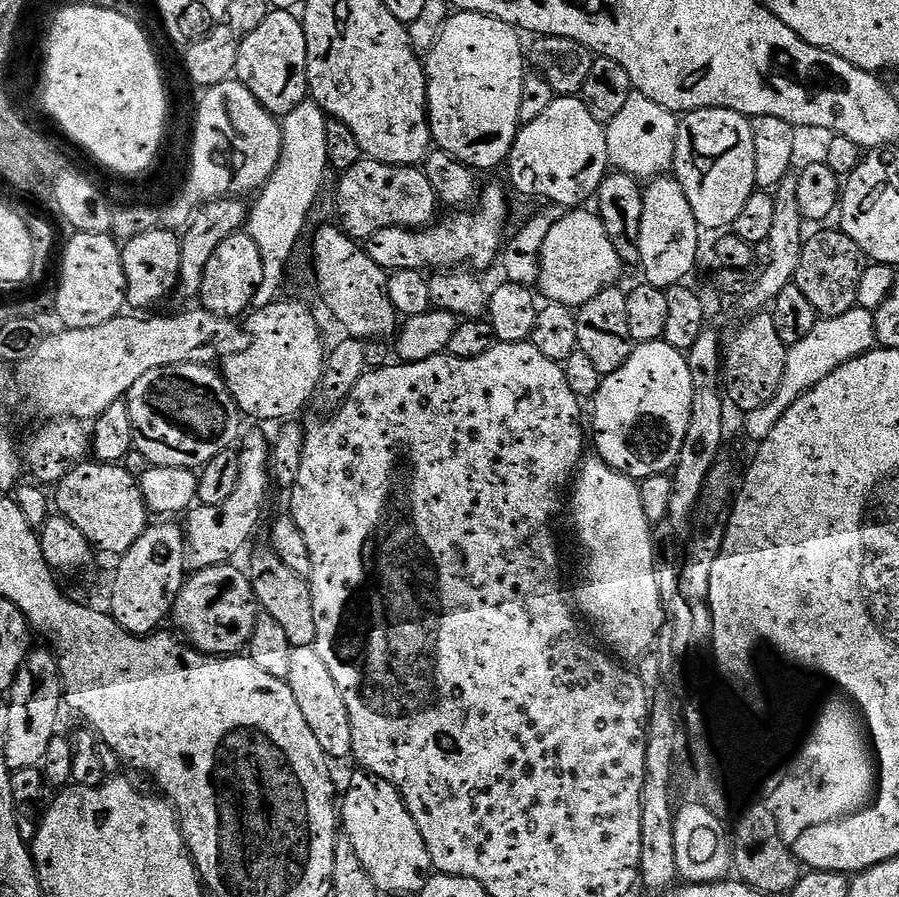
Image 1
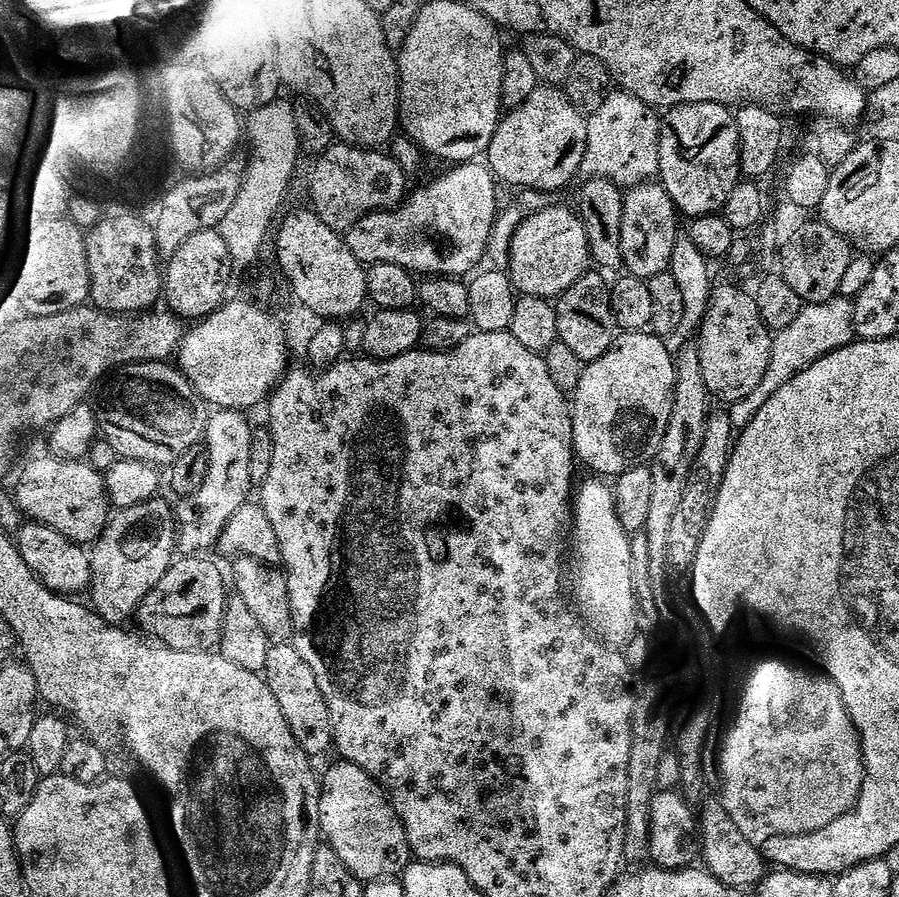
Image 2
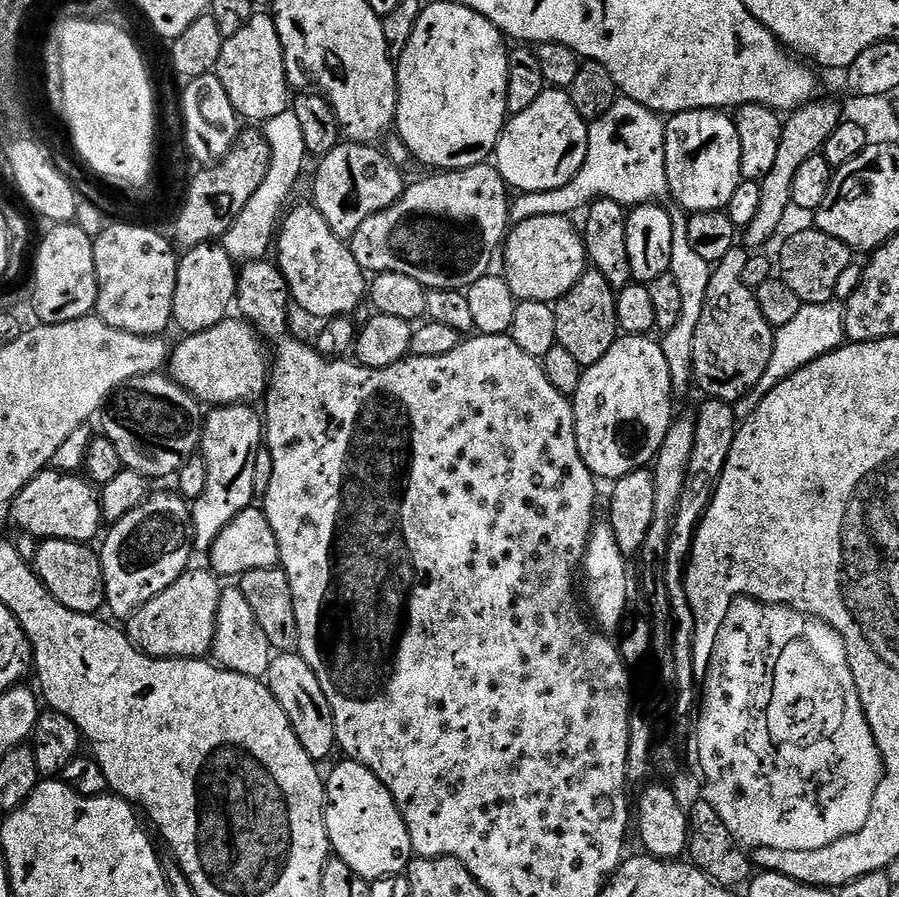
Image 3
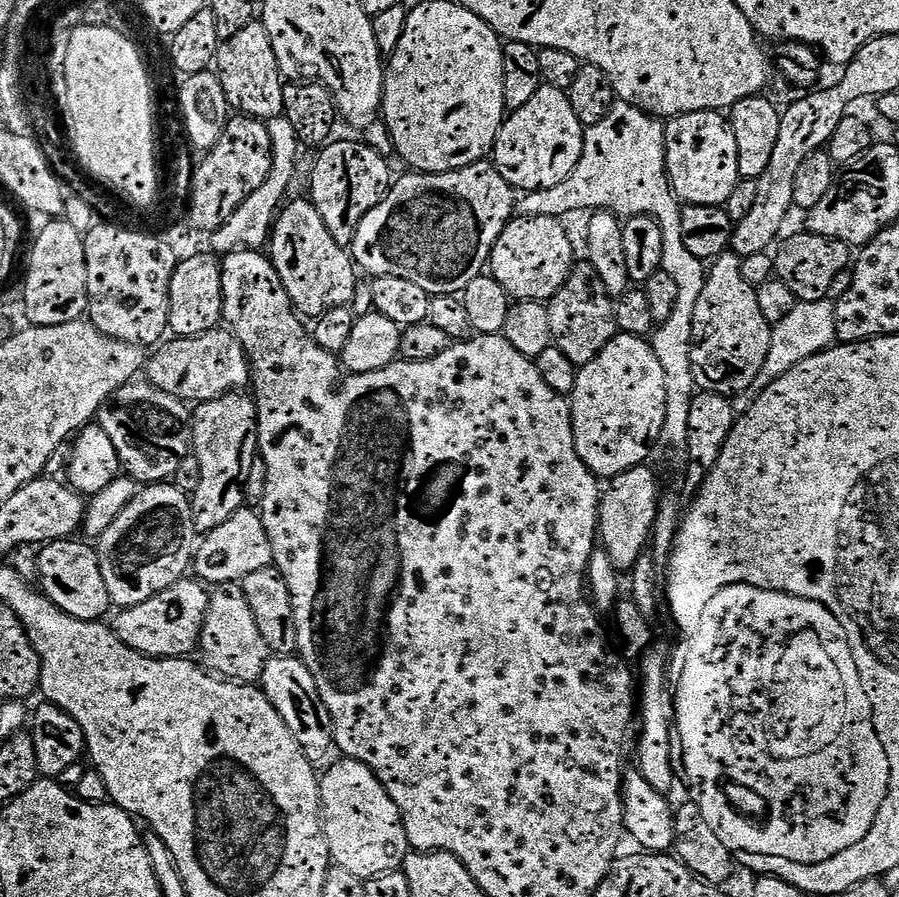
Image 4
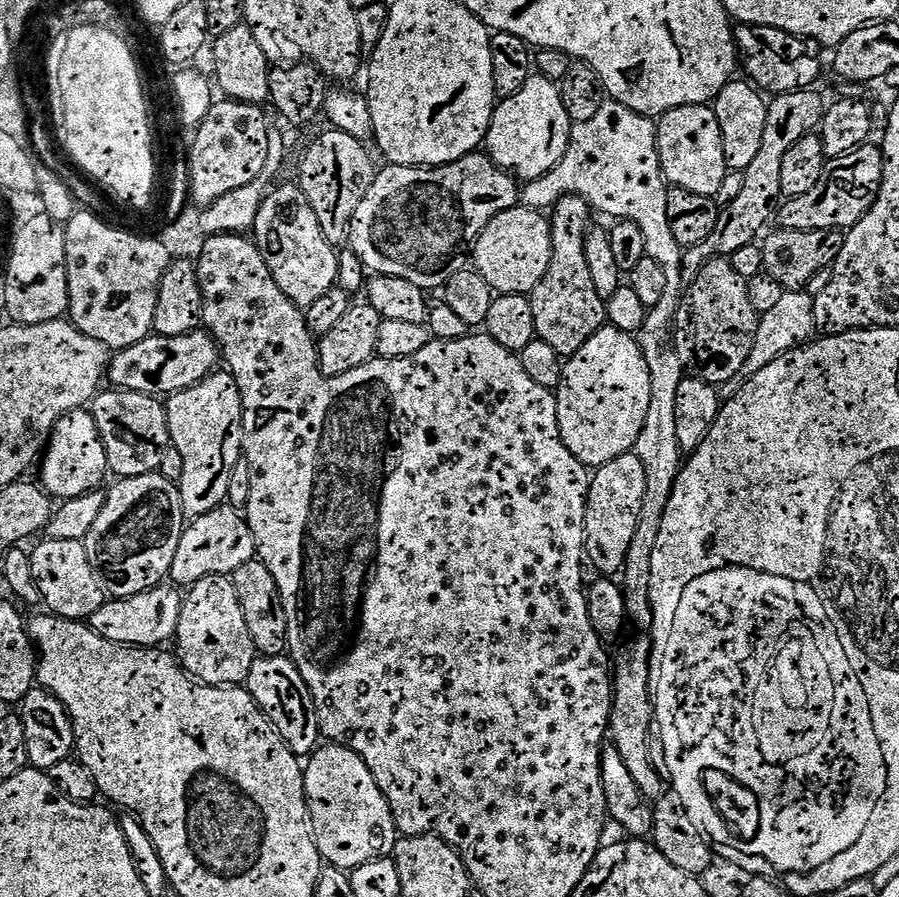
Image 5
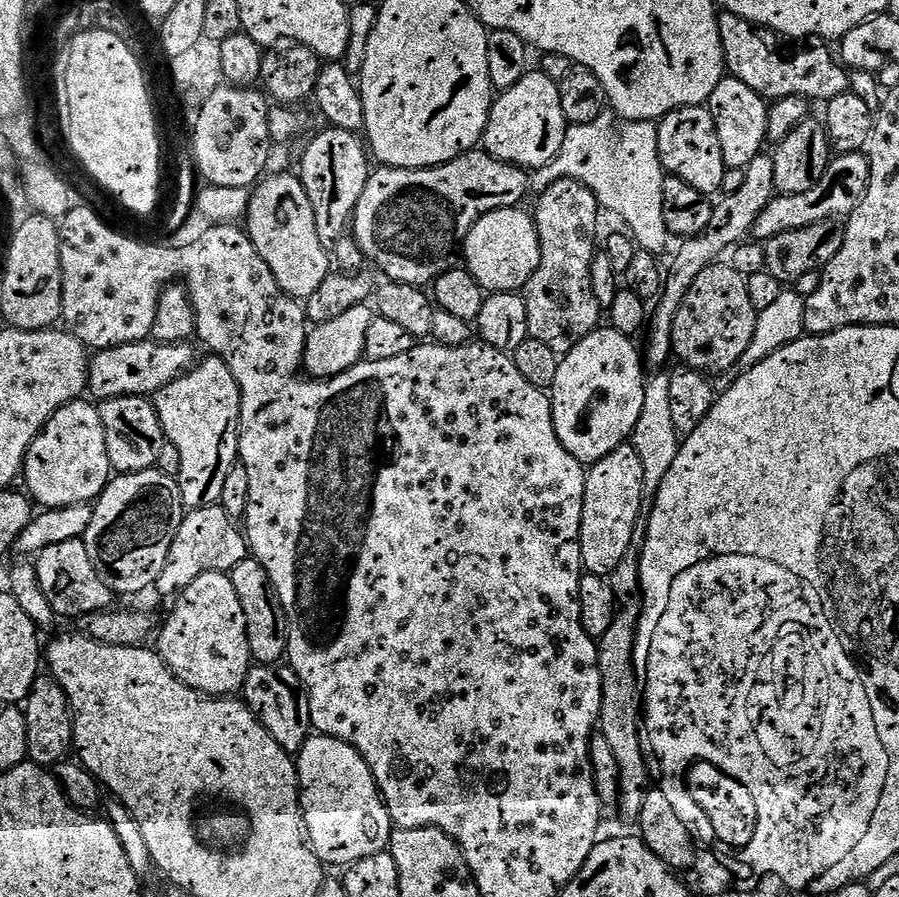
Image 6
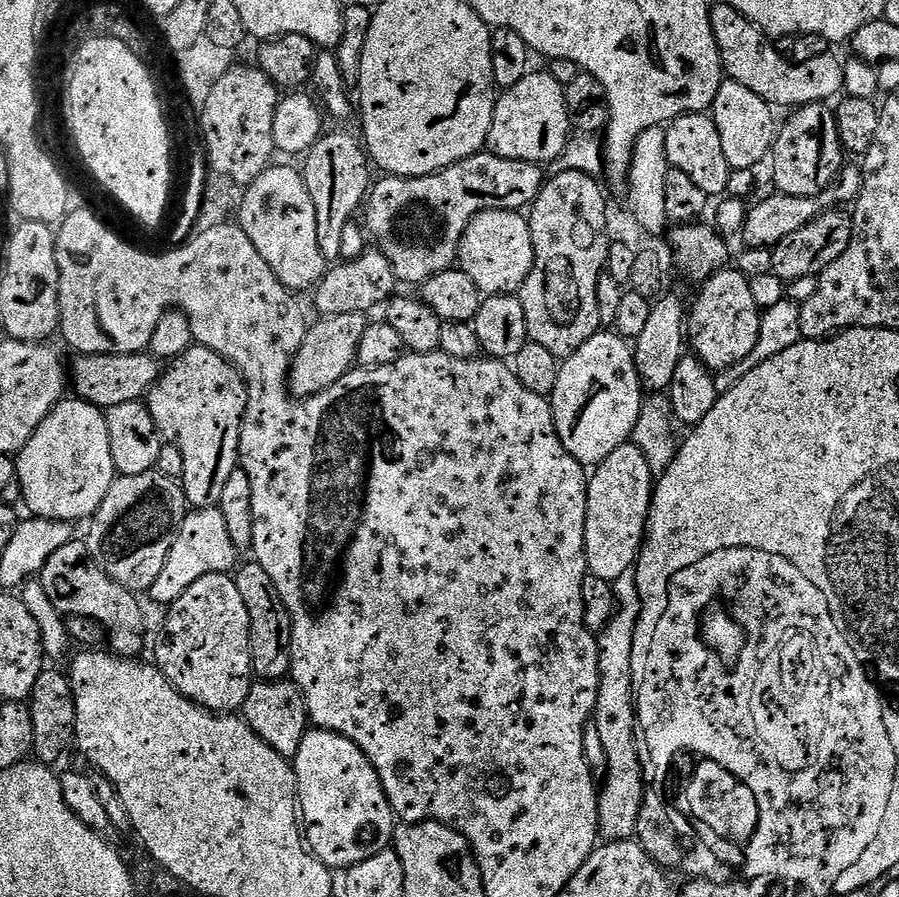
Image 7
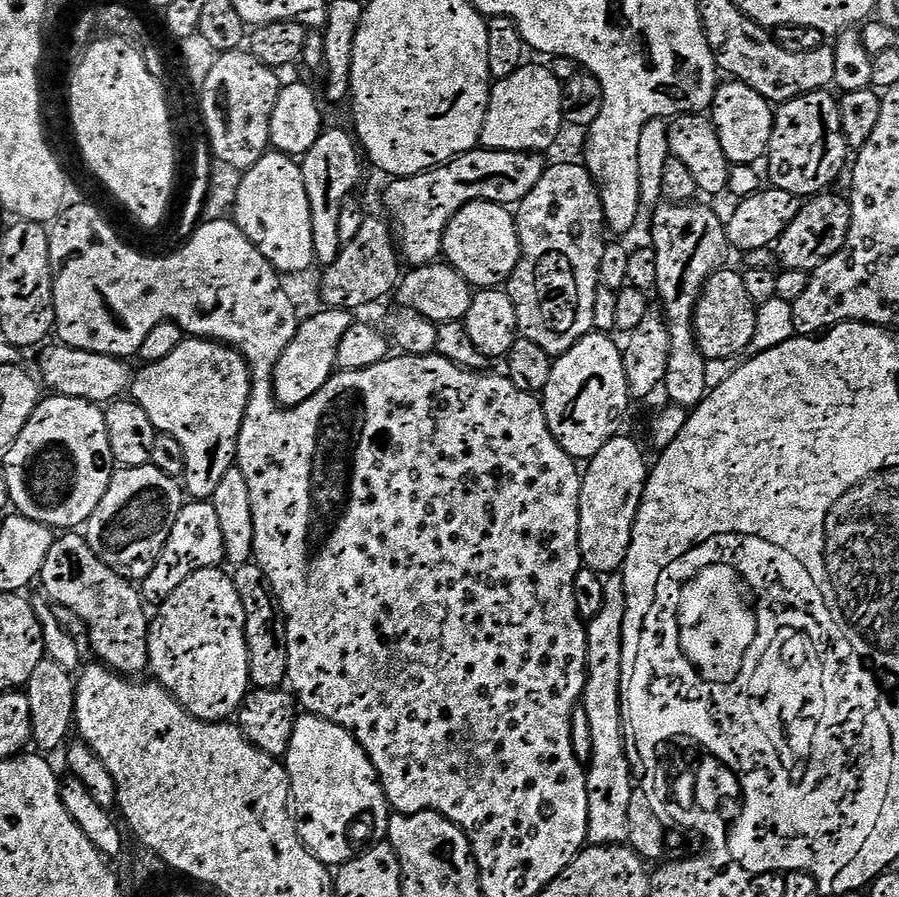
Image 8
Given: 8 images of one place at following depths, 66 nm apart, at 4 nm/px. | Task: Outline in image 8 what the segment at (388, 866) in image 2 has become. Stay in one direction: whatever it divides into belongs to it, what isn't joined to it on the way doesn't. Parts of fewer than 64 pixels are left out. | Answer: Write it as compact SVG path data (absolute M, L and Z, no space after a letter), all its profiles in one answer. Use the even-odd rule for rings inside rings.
M297 715L292 721L288 752L282 757L282 763L288 771L290 811L296 822L296 833L305 848L325 866L344 864L357 856L358 848L352 845L352 831L359 820L360 836L368 840L364 842L375 841L387 833L390 805L384 796L384 787L380 785L380 778L362 746L342 726L321 716Z

